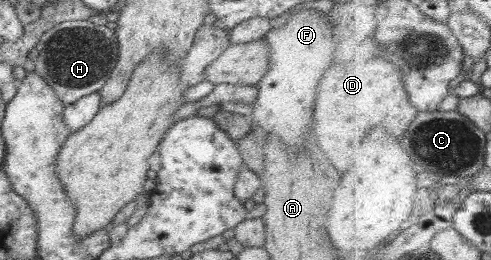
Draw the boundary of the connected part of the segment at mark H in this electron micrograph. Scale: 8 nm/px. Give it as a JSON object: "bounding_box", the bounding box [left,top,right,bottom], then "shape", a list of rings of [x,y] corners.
{"bounding_box":[34,20,118,105],"shape":[[[62,20],[44,31],[34,45],[37,57],[34,72],[53,89],[55,95],[69,105],[84,95],[97,92],[107,81],[118,58],[114,30],[87,20]]]}

